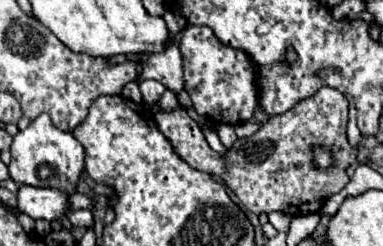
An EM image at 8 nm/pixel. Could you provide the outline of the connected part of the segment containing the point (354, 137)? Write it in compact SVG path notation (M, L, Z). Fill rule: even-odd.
M353 108L349 110L349 128L347 128L347 136L349 136L349 144L351 144L353 148L357 148L359 142L361 142L361 132L359 132L359 128L357 128L357 124L355 124L355 110L353 110Z

